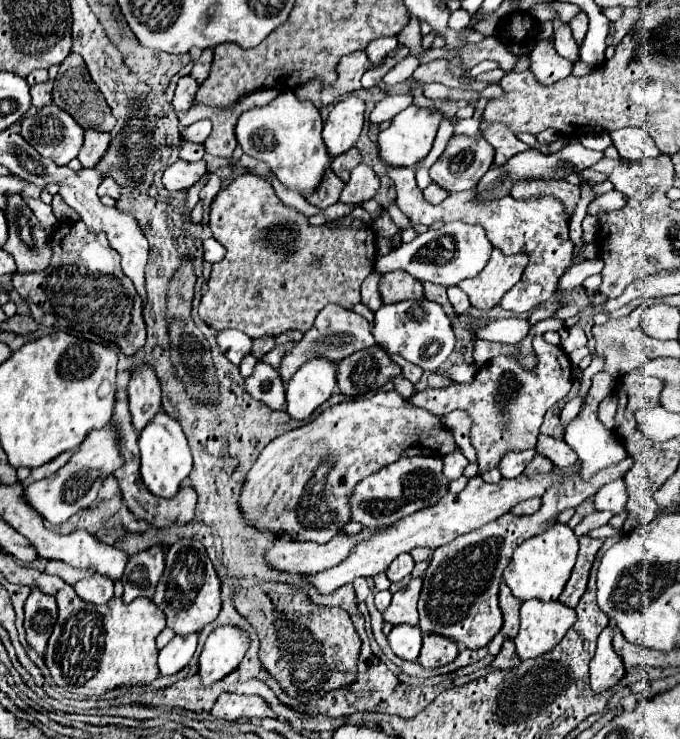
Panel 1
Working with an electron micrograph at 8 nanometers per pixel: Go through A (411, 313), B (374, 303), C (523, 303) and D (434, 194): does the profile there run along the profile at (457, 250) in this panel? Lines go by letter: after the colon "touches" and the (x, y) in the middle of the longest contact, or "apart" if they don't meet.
A: apart
B: touches (378, 272)
C: touches (473, 225)
D: apart

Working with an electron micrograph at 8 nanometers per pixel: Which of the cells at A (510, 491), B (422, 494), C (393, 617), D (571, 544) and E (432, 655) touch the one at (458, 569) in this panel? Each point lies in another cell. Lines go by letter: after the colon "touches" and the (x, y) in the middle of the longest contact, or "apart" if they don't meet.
A: touches (471, 531)
B: apart
C: touches (417, 602)
D: touches (520, 544)
E: touches (444, 637)

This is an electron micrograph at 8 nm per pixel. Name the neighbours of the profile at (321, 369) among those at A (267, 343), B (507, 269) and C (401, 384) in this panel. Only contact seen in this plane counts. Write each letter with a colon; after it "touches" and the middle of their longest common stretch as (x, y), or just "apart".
A: apart
B: apart
C: apart

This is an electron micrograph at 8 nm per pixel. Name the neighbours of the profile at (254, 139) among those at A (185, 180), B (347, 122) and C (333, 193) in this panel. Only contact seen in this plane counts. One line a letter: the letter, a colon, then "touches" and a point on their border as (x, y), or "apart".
A: apart
B: touches (323, 141)
C: touches (319, 183)

